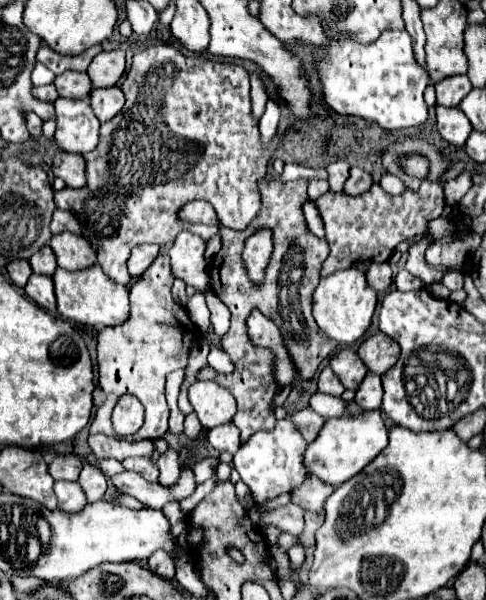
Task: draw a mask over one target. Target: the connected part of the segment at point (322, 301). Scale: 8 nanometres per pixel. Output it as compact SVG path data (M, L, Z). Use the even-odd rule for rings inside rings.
M350 267L346 271L336 271L334 275L322 277L320 285L314 291L314 305L312 305L314 319L316 319L318 327L330 339L334 339L338 343L352 345L370 327L372 315L376 309L376 301L378 301L378 293L372 287L368 287L366 277L360 269Z

